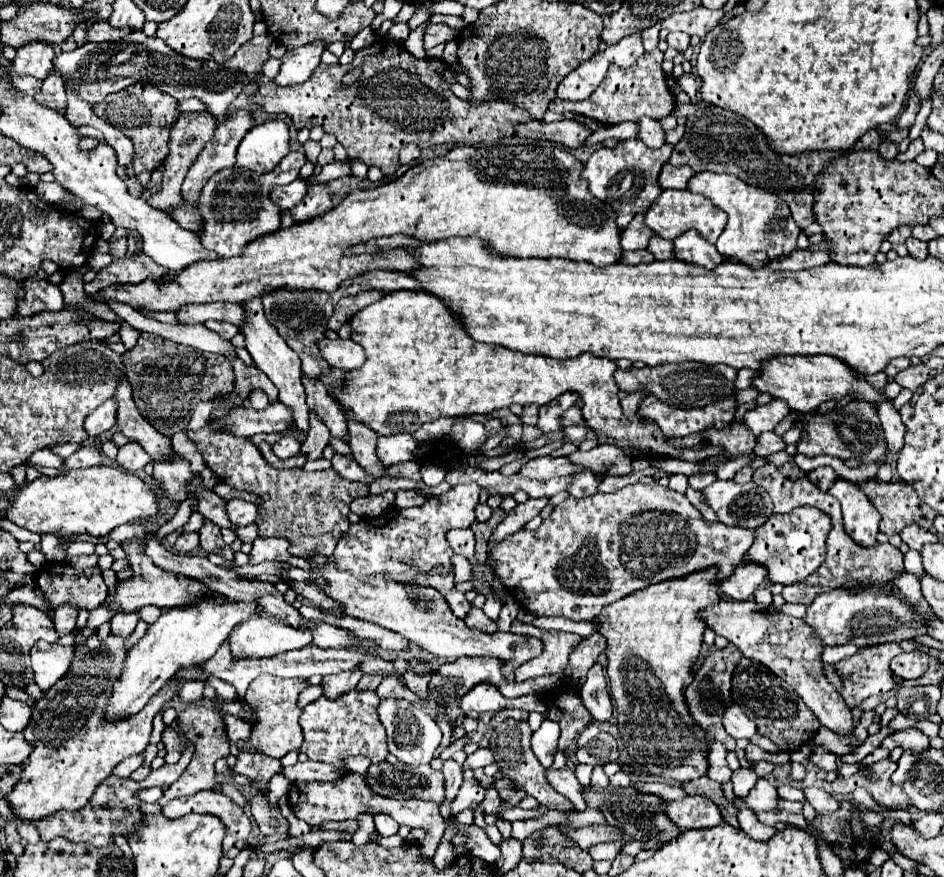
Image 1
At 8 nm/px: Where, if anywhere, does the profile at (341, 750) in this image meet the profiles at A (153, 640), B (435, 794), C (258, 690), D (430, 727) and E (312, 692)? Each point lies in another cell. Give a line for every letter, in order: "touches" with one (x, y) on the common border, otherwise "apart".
A: apart
B: touches (378, 763)
C: touches (301, 729)
D: touches (382, 726)
E: touches (312, 702)

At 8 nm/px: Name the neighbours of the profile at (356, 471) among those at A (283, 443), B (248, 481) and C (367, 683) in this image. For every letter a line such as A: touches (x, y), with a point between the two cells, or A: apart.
A: apart
B: touches (347, 479)
C: apart

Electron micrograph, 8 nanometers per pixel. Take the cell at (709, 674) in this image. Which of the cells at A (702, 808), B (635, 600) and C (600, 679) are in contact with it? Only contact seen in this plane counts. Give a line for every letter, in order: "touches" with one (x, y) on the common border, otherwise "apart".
A: apart
B: touches (690, 712)
C: apart

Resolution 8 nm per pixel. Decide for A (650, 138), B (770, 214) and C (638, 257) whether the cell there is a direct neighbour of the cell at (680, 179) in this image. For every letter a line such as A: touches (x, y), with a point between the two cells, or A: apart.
A: apart
B: touches (690, 180)
C: apart

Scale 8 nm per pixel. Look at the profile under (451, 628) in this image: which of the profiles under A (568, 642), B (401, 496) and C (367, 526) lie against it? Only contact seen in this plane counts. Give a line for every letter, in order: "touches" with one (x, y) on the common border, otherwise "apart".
A: touches (533, 657)
B: apart
C: touches (371, 575)

